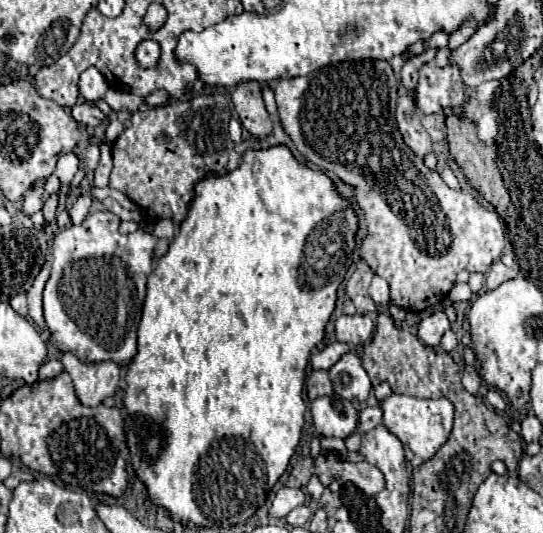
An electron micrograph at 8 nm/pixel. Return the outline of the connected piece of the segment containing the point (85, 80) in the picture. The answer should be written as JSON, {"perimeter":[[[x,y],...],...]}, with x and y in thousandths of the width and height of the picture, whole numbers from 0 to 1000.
{"perimeter":[[[166,126],[147,141],[144,167],[147,167],[147,178],[158,189],[173,193],[180,186],[192,186],[192,174],[199,171],[199,156],[195,156],[195,148],[184,141],[184,133],[177,126]]]}

